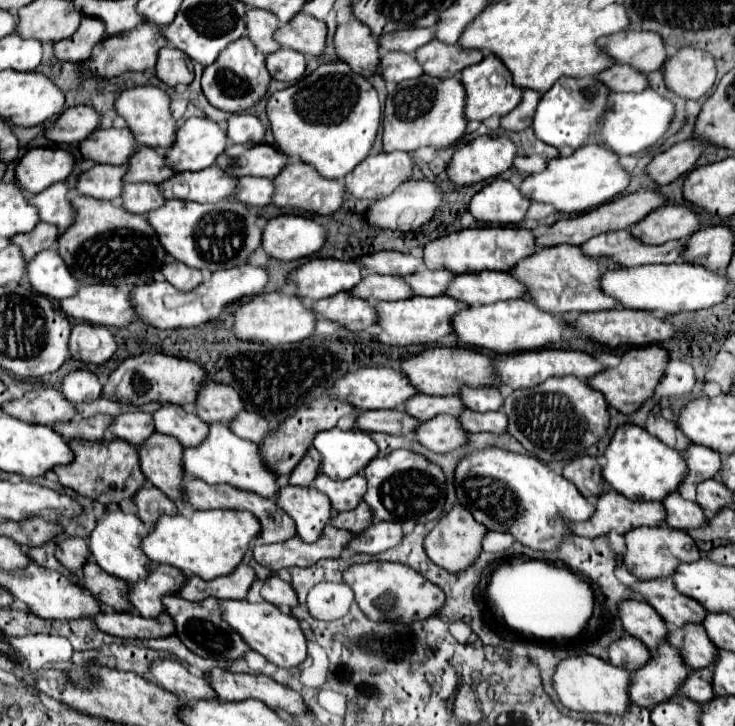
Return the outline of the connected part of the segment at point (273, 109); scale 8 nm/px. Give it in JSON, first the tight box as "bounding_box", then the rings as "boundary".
{"bounding_box":[267,62,381,180],"boundary":[[[331,62],[321,64],[297,84],[275,92],[267,102],[267,116],[285,154],[313,164],[325,178],[343,180],[369,156],[375,144],[381,126],[381,102],[365,76],[355,74],[345,62]]]}

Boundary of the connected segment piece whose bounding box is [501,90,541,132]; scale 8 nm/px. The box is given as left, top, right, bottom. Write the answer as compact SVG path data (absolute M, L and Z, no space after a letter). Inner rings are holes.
M523 90L521 104L515 110L511 110L507 116L501 118L501 128L511 130L511 132L529 128L531 116L535 116L535 108L539 104L539 96L541 96L541 92L537 92L537 90Z

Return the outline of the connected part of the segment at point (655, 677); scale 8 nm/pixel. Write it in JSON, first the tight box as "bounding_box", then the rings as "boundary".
{"bounding_box":[629,642,687,710],"boundary":[[[659,642],[647,664],[631,674],[629,698],[633,704],[651,710],[669,696],[675,696],[685,676],[687,668],[679,652],[675,652],[675,648],[665,642]]]}

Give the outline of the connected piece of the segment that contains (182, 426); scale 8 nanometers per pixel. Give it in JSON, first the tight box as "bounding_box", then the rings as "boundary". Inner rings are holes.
{"bounding_box":[153,404,209,448],"boundary":[[[161,404],[161,408],[153,412],[153,424],[157,432],[175,436],[185,448],[201,444],[209,430],[195,412],[185,412],[177,404]]]}

